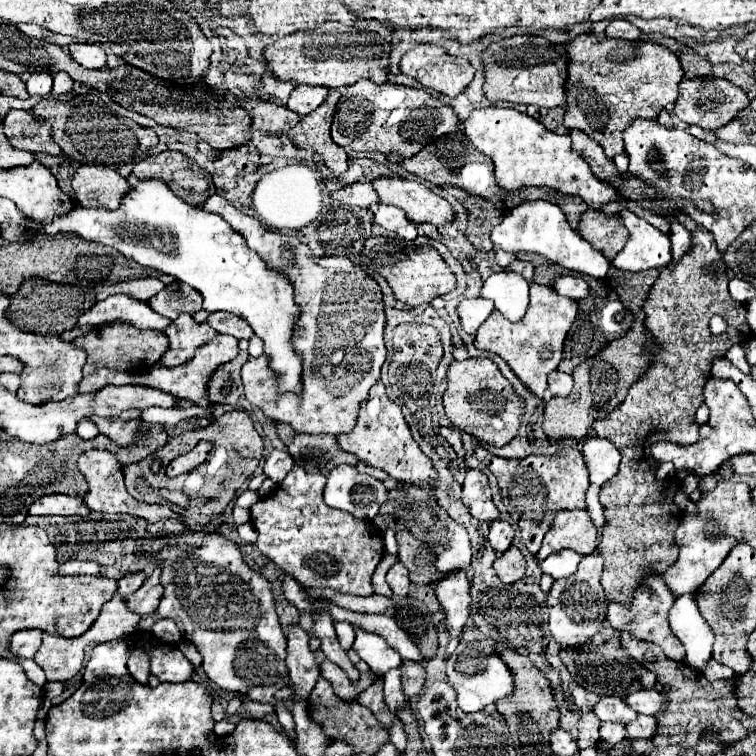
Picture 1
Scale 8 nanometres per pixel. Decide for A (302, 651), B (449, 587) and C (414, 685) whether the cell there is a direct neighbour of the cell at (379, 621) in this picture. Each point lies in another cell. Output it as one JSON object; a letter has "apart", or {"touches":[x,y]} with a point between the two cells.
{"A":"apart","B":"apart","C":{"touches":[412,660]}}

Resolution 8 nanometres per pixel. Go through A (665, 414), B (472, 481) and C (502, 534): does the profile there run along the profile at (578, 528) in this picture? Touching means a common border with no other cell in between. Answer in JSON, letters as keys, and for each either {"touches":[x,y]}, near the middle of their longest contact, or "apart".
{"A":{"touches":[596,542]},"B":"apart","C":"apart"}

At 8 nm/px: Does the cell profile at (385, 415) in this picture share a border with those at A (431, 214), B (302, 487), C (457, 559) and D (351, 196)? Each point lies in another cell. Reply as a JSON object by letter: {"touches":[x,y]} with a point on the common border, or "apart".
{"A":"apart","B":"apart","C":{"touches":[412,486]},"D":"apart"}

